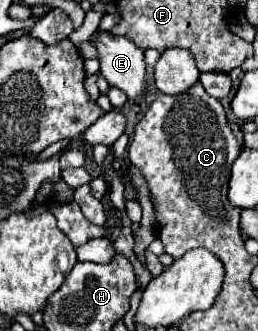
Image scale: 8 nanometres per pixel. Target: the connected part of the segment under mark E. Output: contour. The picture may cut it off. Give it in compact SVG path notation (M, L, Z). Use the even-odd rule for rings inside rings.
M107 31L99 33L95 43L99 51L101 75L111 87L121 89L129 99L137 99L145 91L145 55L127 37L115 37Z

